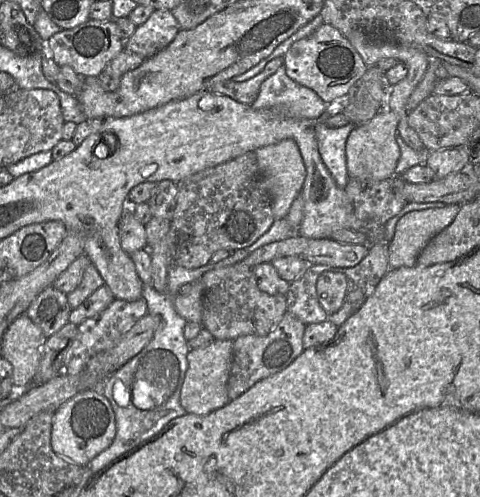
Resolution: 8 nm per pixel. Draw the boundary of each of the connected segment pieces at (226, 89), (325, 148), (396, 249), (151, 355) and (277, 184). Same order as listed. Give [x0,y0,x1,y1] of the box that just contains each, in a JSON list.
[[208,57,283,105],[313,122,355,189],[388,204,460,269],[87,261,221,474],[254,139,306,219]]

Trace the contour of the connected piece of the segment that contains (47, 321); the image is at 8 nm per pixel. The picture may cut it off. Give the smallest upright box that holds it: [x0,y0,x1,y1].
[26,285,70,338]

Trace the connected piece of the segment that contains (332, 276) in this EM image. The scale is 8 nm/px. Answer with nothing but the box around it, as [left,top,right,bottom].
[316,272,347,314]

